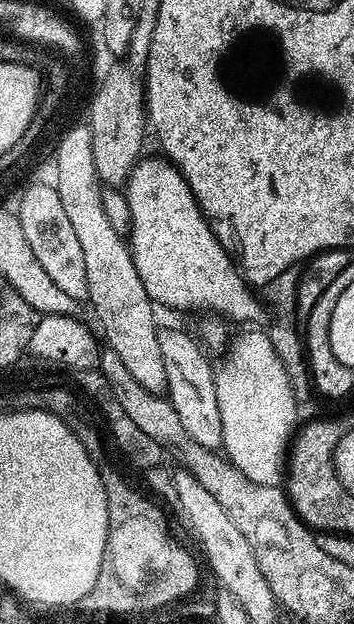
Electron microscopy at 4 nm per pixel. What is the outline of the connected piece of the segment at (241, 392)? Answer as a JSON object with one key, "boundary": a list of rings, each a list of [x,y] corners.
{"boundary":[[[256,330],[245,331],[248,332],[245,336],[240,336],[237,340],[235,337],[227,345],[223,353],[224,361],[220,366],[218,364],[218,371],[215,373],[217,406],[222,422],[222,452],[230,463],[242,470],[242,474],[246,474],[246,478],[250,478],[250,482],[262,486],[277,486],[285,475],[286,453],[297,427],[297,404],[282,358],[277,354],[273,344],[273,337],[268,332],[266,334],[252,331]]]}

